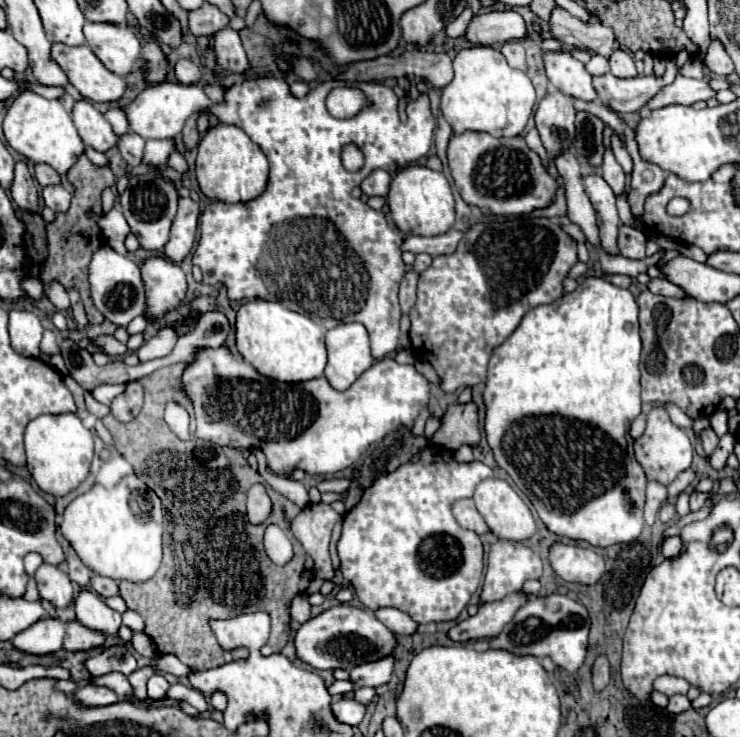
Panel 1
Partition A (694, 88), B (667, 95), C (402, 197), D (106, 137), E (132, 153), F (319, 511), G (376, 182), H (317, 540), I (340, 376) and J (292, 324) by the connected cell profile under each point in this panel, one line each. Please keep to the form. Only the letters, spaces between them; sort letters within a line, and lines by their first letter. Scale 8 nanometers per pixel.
A B
C
D
E
F H
G
I
J

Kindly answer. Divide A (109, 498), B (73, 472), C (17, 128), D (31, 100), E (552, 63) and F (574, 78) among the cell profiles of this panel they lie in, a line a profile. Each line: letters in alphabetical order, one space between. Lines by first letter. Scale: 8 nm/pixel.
A
B
C D
E F

